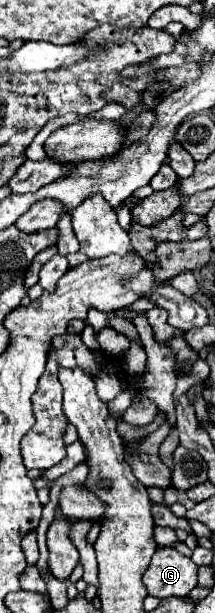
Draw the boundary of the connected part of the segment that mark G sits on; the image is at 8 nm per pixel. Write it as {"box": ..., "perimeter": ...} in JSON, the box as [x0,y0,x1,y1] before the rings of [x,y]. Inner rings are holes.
{"box":[143,547,199,597],"perimeter":[[[165,547],[153,555],[151,565],[143,575],[143,583],[153,597],[183,597],[197,587],[197,569],[199,567],[191,557]]]}

